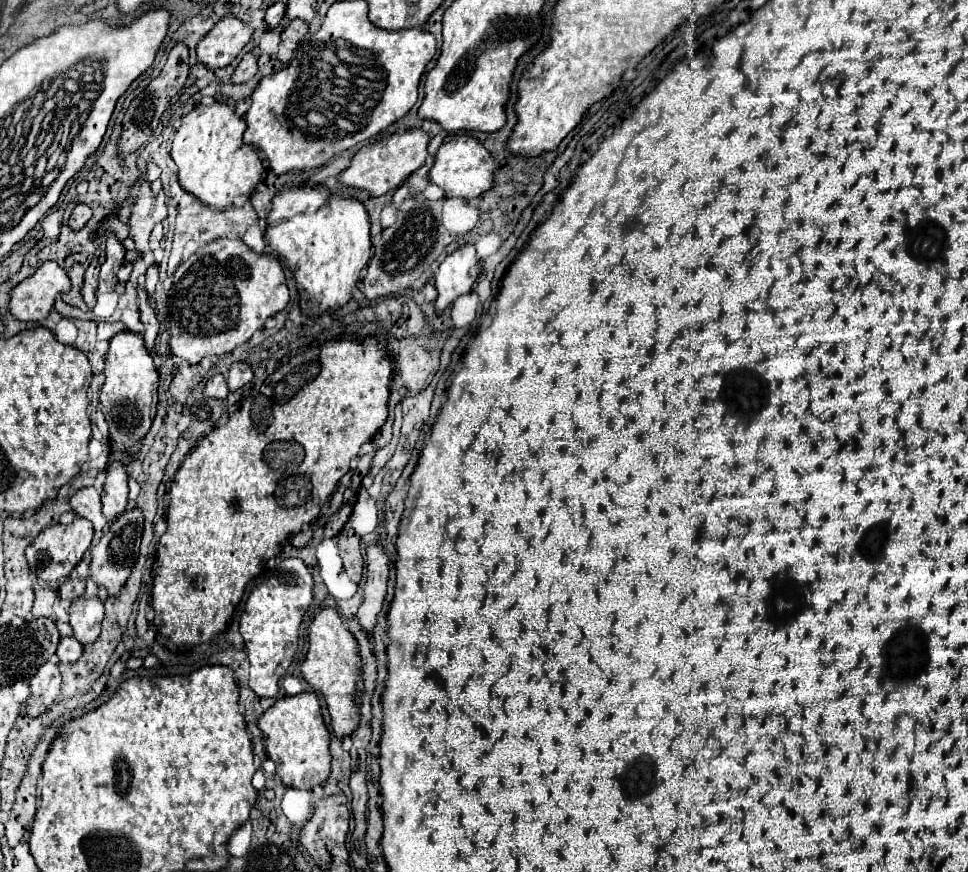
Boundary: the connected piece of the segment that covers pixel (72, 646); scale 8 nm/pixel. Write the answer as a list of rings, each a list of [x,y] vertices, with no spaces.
[[[62,637],[56,655],[60,657],[62,663],[76,663],[82,655],[82,645],[80,641],[76,641],[76,637]]]

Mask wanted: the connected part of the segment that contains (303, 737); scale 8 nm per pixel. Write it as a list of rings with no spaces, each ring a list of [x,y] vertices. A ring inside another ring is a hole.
[[[298,693],[292,697],[278,699],[260,719],[258,729],[264,733],[266,755],[276,765],[276,775],[284,785],[296,789],[312,789],[330,775],[330,751],[328,731],[324,727],[322,711],[316,693]]]

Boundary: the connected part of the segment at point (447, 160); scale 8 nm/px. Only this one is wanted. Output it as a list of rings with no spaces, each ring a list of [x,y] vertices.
[[[454,135],[450,137],[436,153],[434,167],[430,169],[430,181],[438,185],[446,197],[468,197],[476,199],[478,195],[494,187],[494,173],[498,165],[486,147],[472,135]]]

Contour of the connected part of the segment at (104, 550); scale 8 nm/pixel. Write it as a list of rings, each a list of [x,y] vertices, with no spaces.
[[[138,507],[128,509],[116,521],[112,521],[110,529],[104,533],[104,537],[100,539],[100,543],[92,547],[92,551],[90,551],[92,553],[90,575],[98,583],[100,593],[104,593],[104,595],[116,595],[124,587],[124,583],[126,583],[126,579],[128,579],[134,563],[136,563],[136,557],[138,557],[142,529],[144,529],[142,509],[138,509]]]

